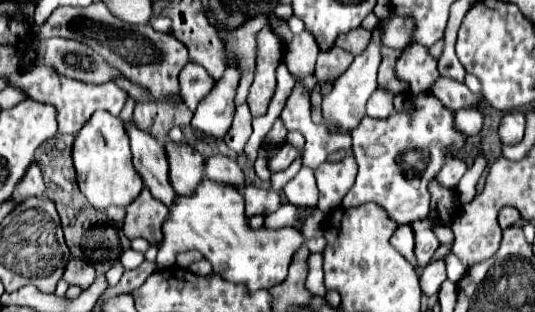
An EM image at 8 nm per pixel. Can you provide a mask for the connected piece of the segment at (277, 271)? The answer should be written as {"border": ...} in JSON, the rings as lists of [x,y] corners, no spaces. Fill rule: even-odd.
{"border":[[[208,178],[202,180],[192,196],[178,196],[162,230],[164,242],[156,256],[156,266],[160,270],[174,266],[178,252],[200,250],[212,264],[214,272],[218,272],[218,276],[234,284],[244,284],[248,292],[280,284],[288,274],[288,266],[296,250],[304,244],[304,238],[294,228],[252,230],[248,226],[244,214],[244,198],[238,188],[214,184]]]}

